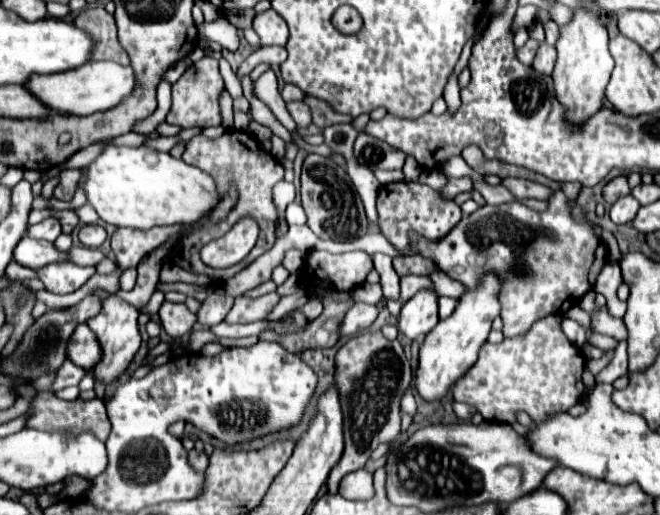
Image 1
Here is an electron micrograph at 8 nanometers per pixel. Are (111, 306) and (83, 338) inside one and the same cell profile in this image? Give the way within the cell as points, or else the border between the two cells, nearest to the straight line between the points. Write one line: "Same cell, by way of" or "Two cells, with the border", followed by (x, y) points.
Two cells, with the border (87, 324), (88, 327), (96, 334), (97, 340), (100, 341), (101, 348), (103, 349), (103, 357), (101, 358), (101, 361), (93, 368), (93, 370)

